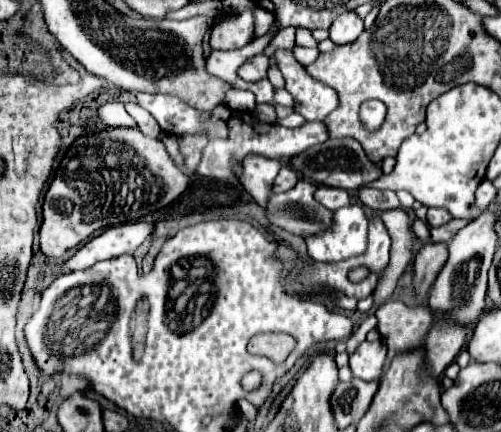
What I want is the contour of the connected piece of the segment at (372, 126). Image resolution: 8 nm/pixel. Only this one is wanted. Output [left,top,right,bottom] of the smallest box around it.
[364,100,386,132]

